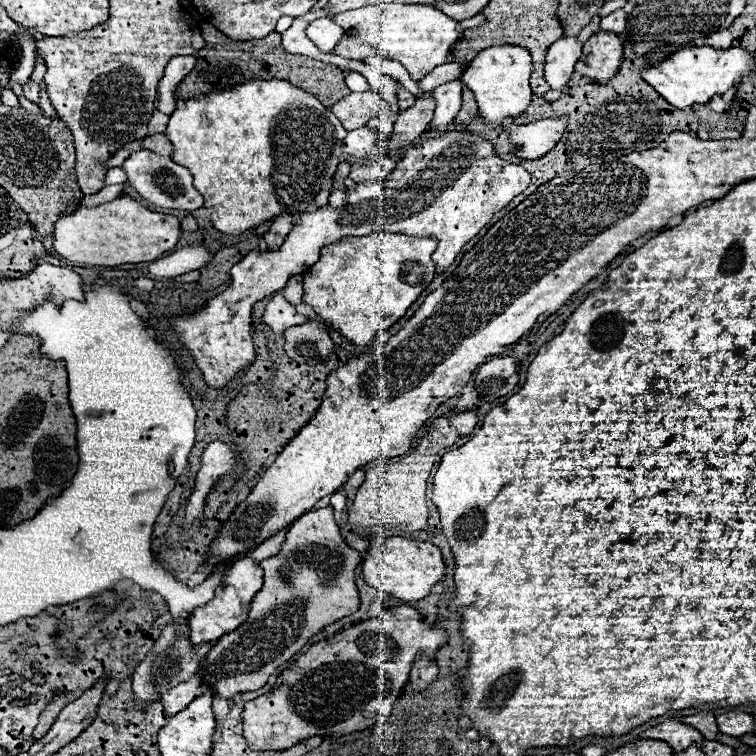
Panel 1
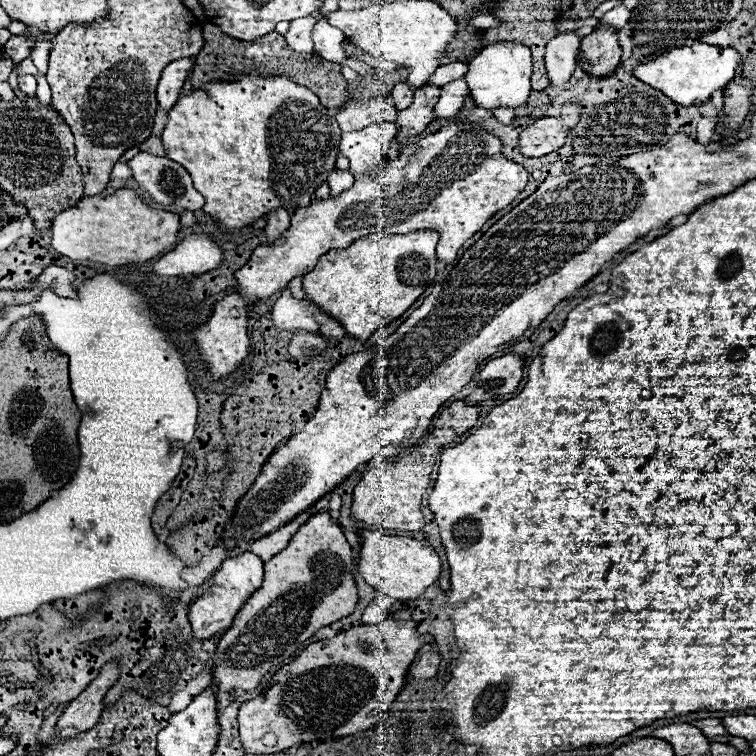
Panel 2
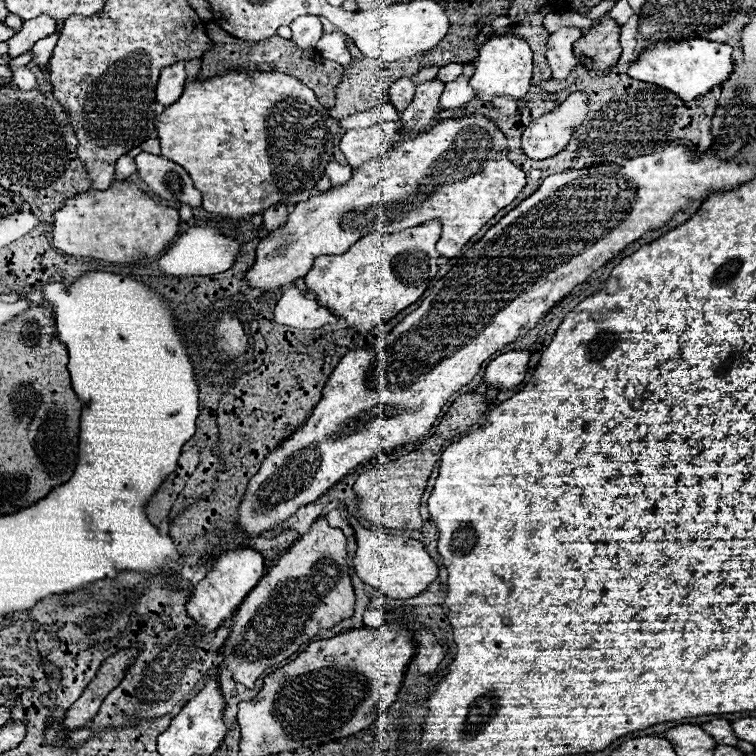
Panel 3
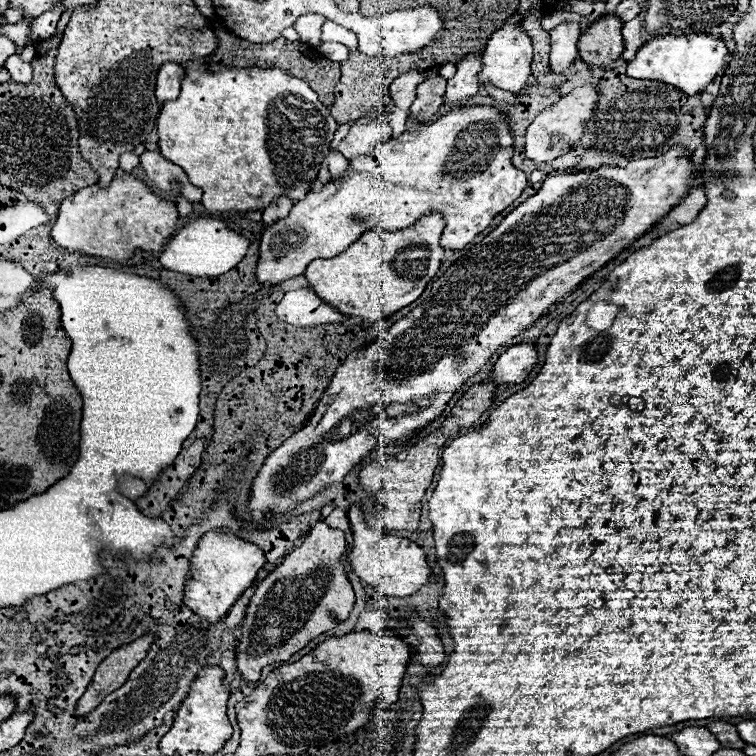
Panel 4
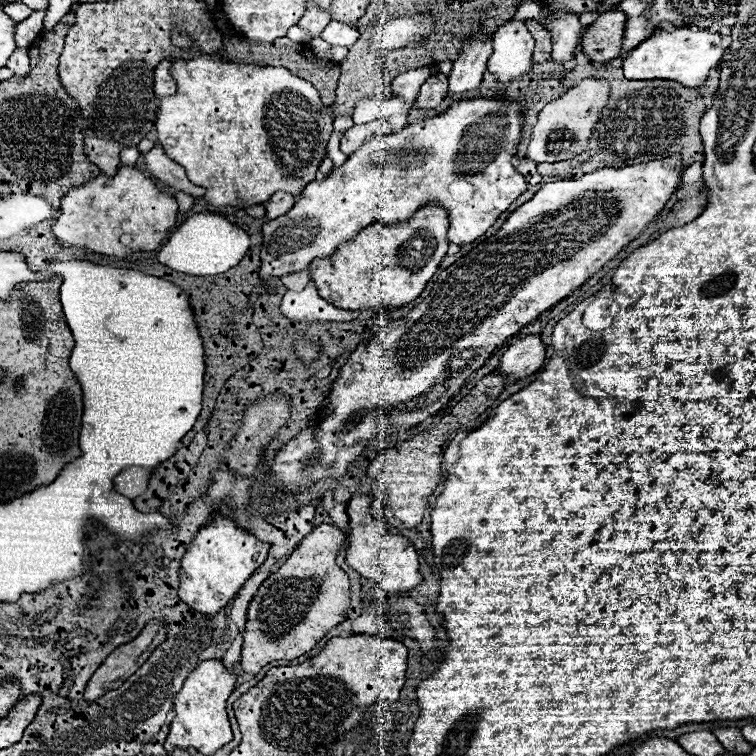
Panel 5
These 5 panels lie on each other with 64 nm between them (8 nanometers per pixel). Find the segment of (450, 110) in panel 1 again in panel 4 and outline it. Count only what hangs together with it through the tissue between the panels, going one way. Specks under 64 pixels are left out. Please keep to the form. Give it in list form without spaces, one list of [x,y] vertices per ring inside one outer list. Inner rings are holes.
[[[480,54],[464,56],[456,64],[456,74],[448,80],[444,100],[446,102],[460,102],[460,100],[474,96],[480,90],[480,84],[478,84],[480,70],[482,70],[482,56]]]

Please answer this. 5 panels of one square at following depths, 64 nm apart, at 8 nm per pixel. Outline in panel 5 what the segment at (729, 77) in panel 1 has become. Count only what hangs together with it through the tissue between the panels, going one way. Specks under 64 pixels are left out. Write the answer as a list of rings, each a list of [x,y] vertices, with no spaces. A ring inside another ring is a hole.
[[[676,26],[674,30],[658,30],[640,42],[628,58],[624,58],[624,76],[628,80],[676,80],[684,86],[698,88],[706,78],[710,68],[714,68],[722,60],[722,36],[712,34],[708,30],[690,30]]]

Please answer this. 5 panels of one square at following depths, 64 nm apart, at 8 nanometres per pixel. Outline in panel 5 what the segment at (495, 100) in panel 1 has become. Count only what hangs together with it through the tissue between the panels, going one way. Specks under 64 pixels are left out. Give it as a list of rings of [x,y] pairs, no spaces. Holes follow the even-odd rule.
[[[508,20],[494,32],[494,52],[488,58],[488,70],[498,82],[512,82],[528,74],[534,50],[534,38],[526,20]]]

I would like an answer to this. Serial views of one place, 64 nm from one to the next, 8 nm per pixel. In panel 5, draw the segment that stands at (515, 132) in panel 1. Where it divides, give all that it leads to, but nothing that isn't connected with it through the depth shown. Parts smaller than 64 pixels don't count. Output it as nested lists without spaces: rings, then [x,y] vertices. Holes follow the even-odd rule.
[[[584,78],[560,98],[548,102],[538,114],[538,124],[532,130],[528,158],[534,162],[562,162],[586,152],[594,126],[598,124],[608,98],[610,84],[606,78]]]

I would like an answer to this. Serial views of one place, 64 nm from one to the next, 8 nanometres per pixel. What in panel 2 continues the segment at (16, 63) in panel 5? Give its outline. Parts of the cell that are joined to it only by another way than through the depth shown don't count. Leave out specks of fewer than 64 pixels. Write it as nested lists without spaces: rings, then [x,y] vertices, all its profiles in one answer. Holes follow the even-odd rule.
[[[24,74],[24,76],[18,76],[18,86],[24,94],[28,96],[34,96],[36,94],[36,78],[32,74]]]

